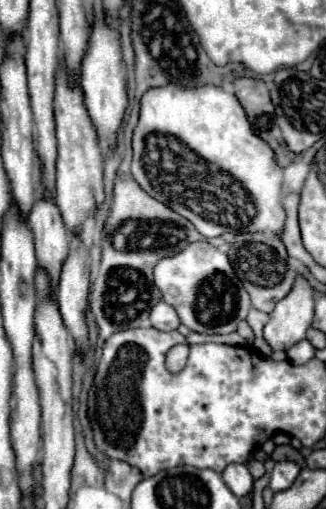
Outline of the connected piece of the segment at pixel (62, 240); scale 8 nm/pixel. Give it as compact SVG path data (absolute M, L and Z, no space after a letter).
M36 199L32 205L32 211L28 213L28 223L34 233L34 245L36 245L36 257L40 267L44 267L54 285L58 283L62 263L68 255L68 241L70 235L64 227L60 209L56 207L54 199Z

